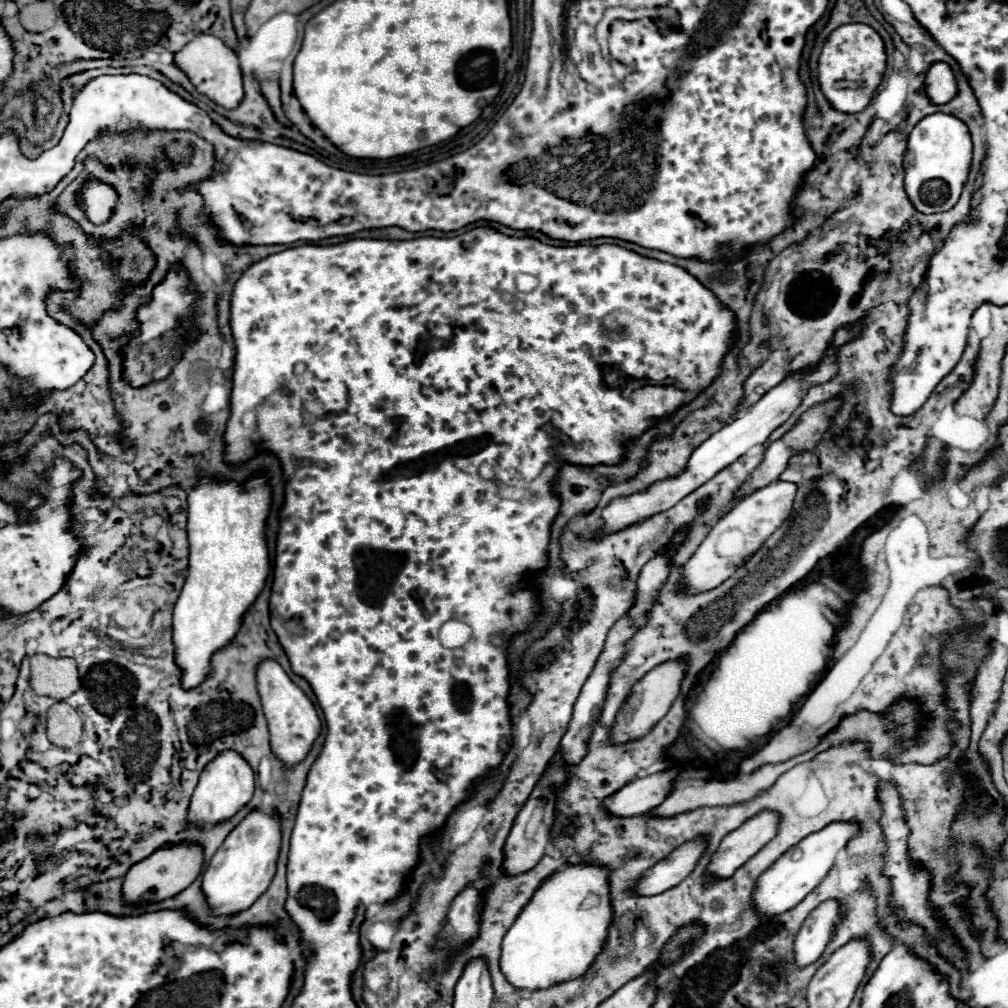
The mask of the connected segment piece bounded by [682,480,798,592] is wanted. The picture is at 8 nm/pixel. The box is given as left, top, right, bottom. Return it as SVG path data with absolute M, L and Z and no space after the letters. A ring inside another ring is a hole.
M776 480L774 484L768 484L766 488L742 498L734 510L712 528L696 554L688 560L682 572L682 588L688 592L704 592L728 580L742 564L746 564L746 560L750 560L750 556L768 540L768 536L784 524L786 516L790 516L790 508L794 508L796 490L796 484Z

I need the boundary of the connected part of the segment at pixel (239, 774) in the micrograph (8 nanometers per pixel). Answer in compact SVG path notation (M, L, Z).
M234 750L218 752L218 756L210 764L206 764L206 768L202 770L200 782L194 790L192 804L188 810L188 820L198 826L212 826L222 820L228 820L246 802L250 802L252 792L254 792L254 772L252 772L250 764L246 764L246 760L242 756L238 756L238 752L234 752Z

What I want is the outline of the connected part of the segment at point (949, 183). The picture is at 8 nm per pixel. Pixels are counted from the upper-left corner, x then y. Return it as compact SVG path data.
M930 114L922 118L908 138L908 150L904 156L904 186L910 202L924 214L950 210L966 184L972 166L972 136L962 120L950 114Z

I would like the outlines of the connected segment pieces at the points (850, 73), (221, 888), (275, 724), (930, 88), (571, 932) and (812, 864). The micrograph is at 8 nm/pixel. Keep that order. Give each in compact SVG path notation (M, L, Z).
M846 24L826 40L818 60L818 80L832 108L840 112L862 112L874 98L886 72L886 50L880 34L868 24Z
M258 808L254 812L248 812L246 818L226 836L224 844L218 848L218 852L214 854L214 858L208 864L208 870L204 872L202 890L208 898L214 914L236 914L240 910L246 910L252 906L252 902L262 892L266 892L266 888L270 886L270 880L276 874L280 846L282 846L282 824L278 824L278 812L266 814L266 812L258 812Z
M264 658L256 666L256 688L262 700L264 716L268 720L270 730L270 744L274 754L286 764L294 766L308 754L312 742L320 734L320 720L318 714L308 700L308 696L288 678L288 674L282 670L282 666L274 658Z
M934 62L926 74L926 92L934 104L946 104L958 94L958 82L952 68L944 62Z
M566 864L538 886L502 940L500 968L514 988L546 990L586 974L610 930L610 870Z
M842 820L842 822L828 824L826 828L806 836L802 842L792 846L758 878L756 888L752 892L756 912L762 916L776 916L794 908L798 902L802 902L806 894L810 894L822 882L822 878L830 872L830 868L834 866L836 854L842 848L846 848L846 844L854 836L858 836L858 832L860 832L860 824L854 824L854 820Z

